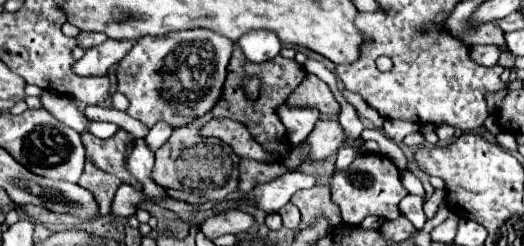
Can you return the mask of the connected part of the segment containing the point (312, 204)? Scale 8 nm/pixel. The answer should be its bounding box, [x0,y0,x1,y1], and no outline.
[291,185,341,229]

